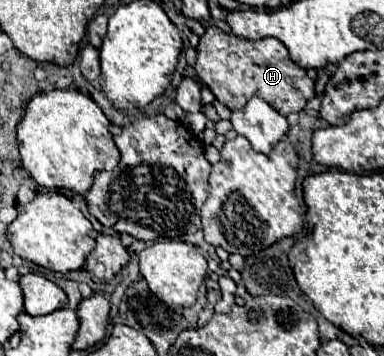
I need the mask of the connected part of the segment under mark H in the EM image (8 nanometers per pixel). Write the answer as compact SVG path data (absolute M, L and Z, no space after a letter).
M214 25L206 27L206 33L200 37L196 73L214 97L230 111L244 107L244 103L252 97L262 97L280 115L290 115L302 111L308 99L314 97L314 81L302 67L292 63L284 43L272 37L260 41L240 39L234 33L224 33Z

